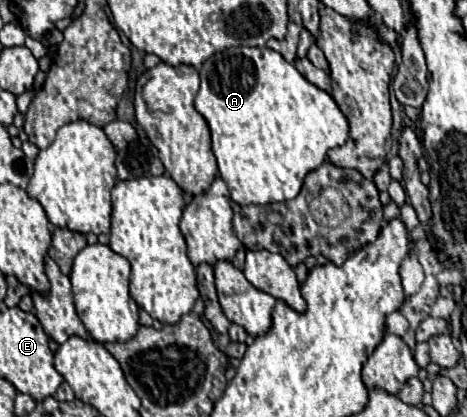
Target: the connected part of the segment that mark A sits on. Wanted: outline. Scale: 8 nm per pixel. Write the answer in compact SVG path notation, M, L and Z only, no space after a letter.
M226 48L210 56L200 68L200 90L196 110L206 118L212 132L212 150L218 160L218 174L226 180L232 200L240 206L286 202L298 196L304 176L326 160L330 148L348 140L348 120L334 98L310 84L294 64L270 48Z

